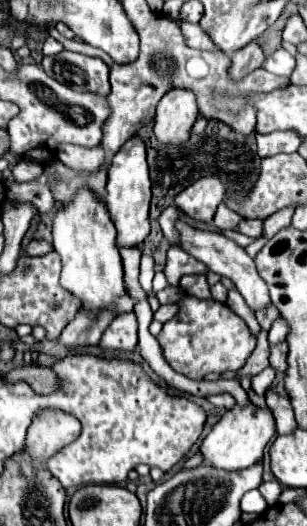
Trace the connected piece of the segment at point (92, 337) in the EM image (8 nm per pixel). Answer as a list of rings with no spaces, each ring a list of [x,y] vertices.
[[[80,310],[76,314],[76,318],[62,330],[60,342],[68,348],[98,344],[104,330],[110,326],[112,320],[114,320],[114,314],[108,314],[108,310],[104,310],[104,314],[100,314],[100,318],[88,318],[88,314],[84,314],[84,310]]]

